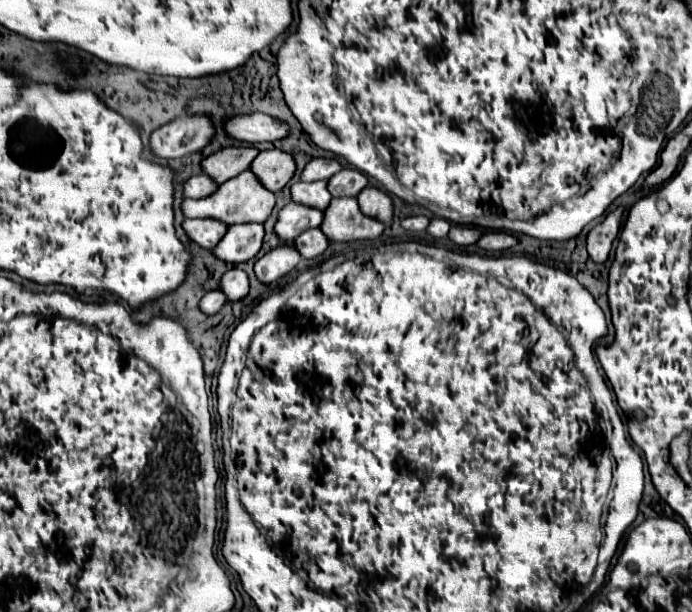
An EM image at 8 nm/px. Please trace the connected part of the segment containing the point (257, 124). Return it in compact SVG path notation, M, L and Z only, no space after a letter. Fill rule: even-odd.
M250 113L250 115L234 115L224 121L224 131L228 137L246 141L246 143L260 143L260 141L278 141L290 133L290 127L278 119L272 119L264 113Z

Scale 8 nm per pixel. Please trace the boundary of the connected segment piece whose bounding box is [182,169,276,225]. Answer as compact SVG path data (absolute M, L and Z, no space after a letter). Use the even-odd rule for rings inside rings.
M248 169L240 173L238 177L222 183L210 197L204 199L184 199L182 201L182 213L188 219L218 219L226 225L232 223L264 223L276 205L274 193L264 189L260 181L254 177L254 173Z

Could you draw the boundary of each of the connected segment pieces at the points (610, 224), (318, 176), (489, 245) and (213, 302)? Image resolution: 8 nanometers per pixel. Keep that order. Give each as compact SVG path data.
M616 209L612 211L600 225L596 225L590 233L588 233L588 253L590 259L594 263L604 263L610 255L612 249L612 241L616 239L618 231L620 231L620 219L622 219L624 209Z
M312 159L304 171L300 173L300 181L312 183L312 181L328 181L332 175L340 171L340 163L334 159Z
M486 231L480 239L478 239L478 247L480 249L486 249L486 251L504 251L504 249L508 249L508 247L512 247L512 245L516 245L518 241L512 237L512 235L508 235L508 233L504 233L504 231Z
M214 289L214 291L208 291L204 297L202 297L202 301L200 301L200 311L204 313L204 315L214 315L214 313L218 313L220 309L222 309L222 305L226 303L226 297L218 291L218 289Z

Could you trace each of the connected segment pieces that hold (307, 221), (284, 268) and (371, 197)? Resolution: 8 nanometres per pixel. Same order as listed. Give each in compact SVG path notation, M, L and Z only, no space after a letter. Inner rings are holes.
M288 203L278 213L274 233L280 241L292 243L300 233L304 233L306 229L318 227L320 223L322 223L322 211L306 205L298 205L298 203Z
M280 245L256 261L254 265L256 279L260 283L272 283L282 275L290 273L298 265L298 261L300 261L300 253L294 247Z
M378 187L362 189L362 193L358 193L356 199L364 215L374 217L382 223L388 223L392 219L392 199Z

